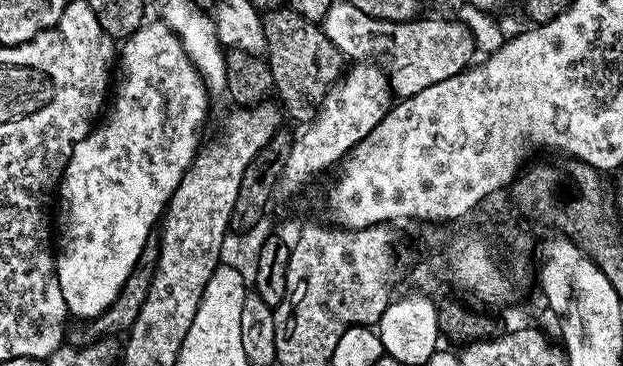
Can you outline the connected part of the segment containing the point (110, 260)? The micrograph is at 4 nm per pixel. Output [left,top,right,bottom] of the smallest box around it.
[56,21,210,321]

